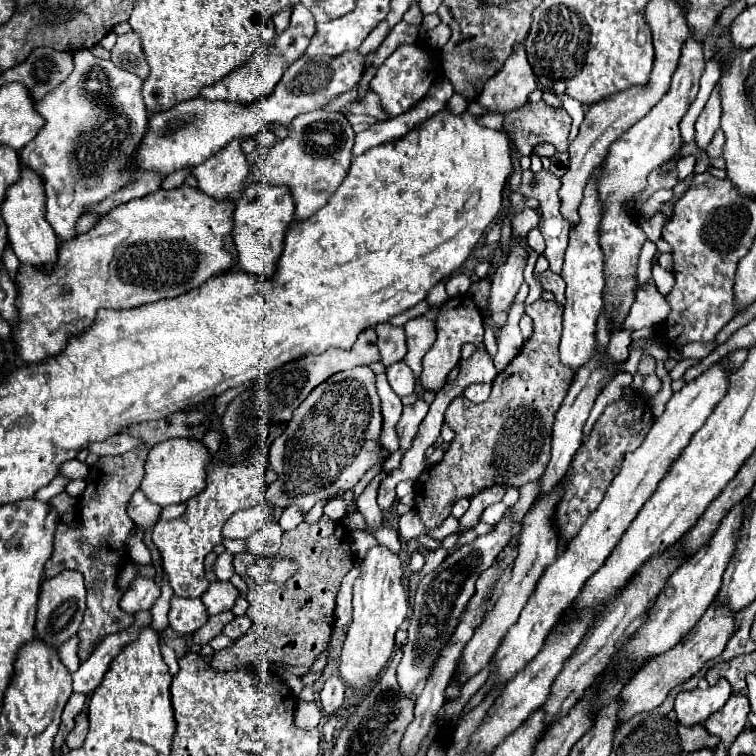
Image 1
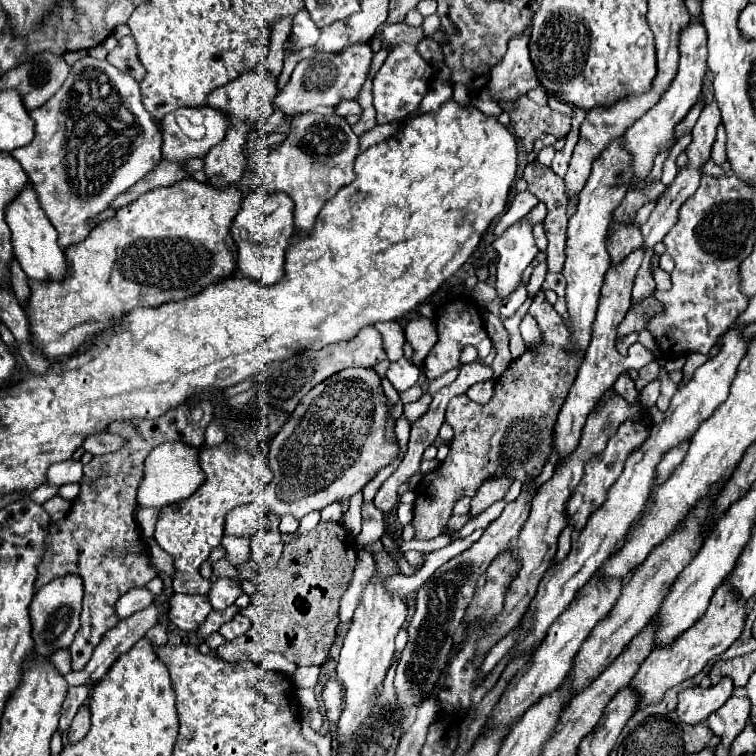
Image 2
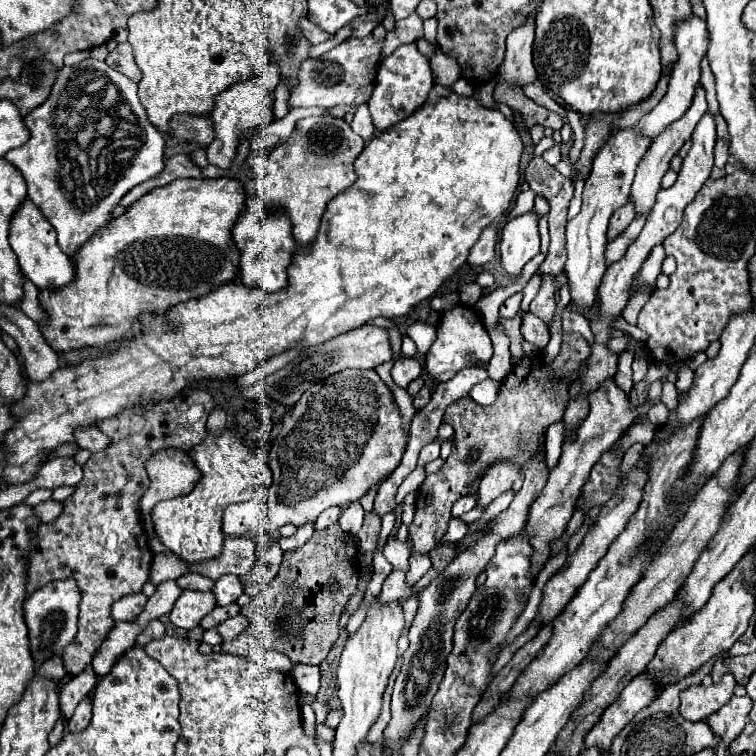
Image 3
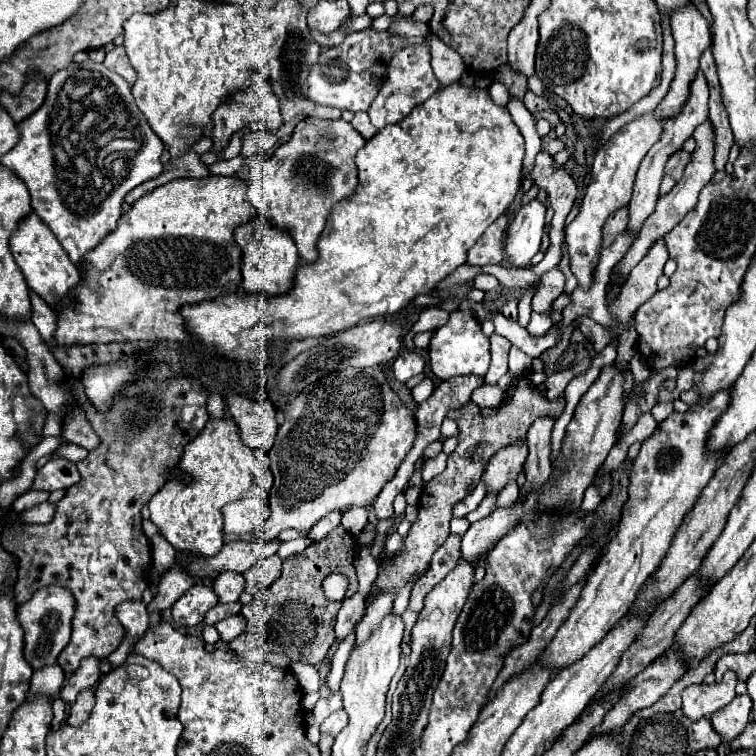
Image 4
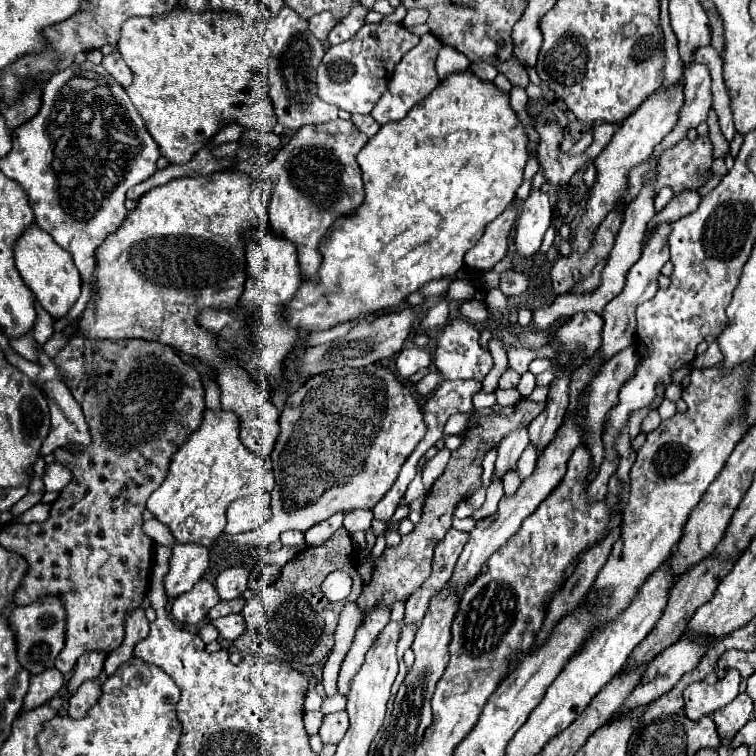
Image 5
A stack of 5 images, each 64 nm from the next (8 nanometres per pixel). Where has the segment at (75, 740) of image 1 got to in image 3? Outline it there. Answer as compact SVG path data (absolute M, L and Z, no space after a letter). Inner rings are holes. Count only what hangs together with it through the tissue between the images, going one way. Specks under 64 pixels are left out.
M86 696L86 700L80 700L78 708L74 710L74 714L66 722L66 726L70 732L80 732L90 724L90 718L92 718L92 700Z

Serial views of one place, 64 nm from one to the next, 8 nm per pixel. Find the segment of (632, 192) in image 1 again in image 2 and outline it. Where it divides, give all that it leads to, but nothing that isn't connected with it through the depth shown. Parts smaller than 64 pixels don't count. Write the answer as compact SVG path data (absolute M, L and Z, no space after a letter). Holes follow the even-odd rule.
M692 20L688 28L682 30L680 36L680 66L678 72L670 84L670 88L662 94L658 104L654 104L640 120L636 120L624 134L626 138L626 150L632 154L634 160L634 176L642 178L650 172L652 162L658 154L658 150L666 144L670 144L674 136L674 126L688 114L688 110L696 104L700 92L702 92L702 78L704 72L708 70L706 66L706 28L700 20ZM610 224L608 228L608 252L612 264L622 262L632 250L642 246L642 234L632 224Z

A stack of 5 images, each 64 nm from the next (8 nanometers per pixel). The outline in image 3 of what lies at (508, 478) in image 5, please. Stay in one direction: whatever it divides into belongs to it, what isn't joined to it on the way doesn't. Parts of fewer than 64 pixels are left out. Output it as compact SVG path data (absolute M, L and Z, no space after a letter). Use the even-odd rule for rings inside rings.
M510 488L506 494L502 494L498 500L494 500L488 508L486 508L486 512L484 512L484 516L478 520L478 522L474 522L474 524L470 524L470 530L474 530L474 528L478 528L482 522L486 522L486 520L490 520L490 518L494 518L494 516L498 516L500 512L504 512L508 506L510 506L510 502L512 502L512 498L516 496L516 492Z

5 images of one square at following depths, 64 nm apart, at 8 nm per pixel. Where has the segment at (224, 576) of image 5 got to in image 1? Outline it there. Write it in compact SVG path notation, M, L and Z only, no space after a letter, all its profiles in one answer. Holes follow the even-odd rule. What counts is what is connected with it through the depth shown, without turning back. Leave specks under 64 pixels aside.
M216 580L210 584L210 588L202 594L202 602L206 604L206 610L210 616L226 612L234 606L234 600L238 598L238 588L232 586L230 582Z

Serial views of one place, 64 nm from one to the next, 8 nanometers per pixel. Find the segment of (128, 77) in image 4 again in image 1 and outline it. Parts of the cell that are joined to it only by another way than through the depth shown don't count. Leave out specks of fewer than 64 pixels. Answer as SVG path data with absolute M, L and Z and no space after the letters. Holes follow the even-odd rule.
M134 32L122 34L118 36L118 42L112 48L112 56L110 60L118 66L124 68L128 72L134 72L138 78L146 78L148 76L148 64L144 60L142 54L142 46L140 46L140 38Z

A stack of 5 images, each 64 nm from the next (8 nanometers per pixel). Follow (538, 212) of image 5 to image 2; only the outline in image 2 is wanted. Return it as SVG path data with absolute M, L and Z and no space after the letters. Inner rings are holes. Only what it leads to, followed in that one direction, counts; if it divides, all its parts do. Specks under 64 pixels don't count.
M522 218L492 242L494 250L498 252L496 292L502 296L510 294L518 286L524 268L538 254L532 228L534 226L530 224L530 220Z

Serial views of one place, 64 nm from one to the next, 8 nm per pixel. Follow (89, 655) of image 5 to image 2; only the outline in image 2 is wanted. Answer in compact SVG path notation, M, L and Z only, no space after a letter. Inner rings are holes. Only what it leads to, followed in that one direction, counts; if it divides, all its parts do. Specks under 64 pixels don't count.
M80 684L80 686L68 688L66 700L64 700L64 704L62 704L62 716L60 716L60 726L58 726L60 732L66 732L66 730L70 728L72 718L76 716L80 704L86 702L86 698L90 696L90 690L92 690L92 688L94 688L94 684Z

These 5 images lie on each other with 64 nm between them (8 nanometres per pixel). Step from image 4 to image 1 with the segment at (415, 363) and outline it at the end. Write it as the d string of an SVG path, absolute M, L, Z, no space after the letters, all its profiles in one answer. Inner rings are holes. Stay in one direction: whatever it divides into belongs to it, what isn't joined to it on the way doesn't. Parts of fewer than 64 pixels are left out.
M404 360L388 366L388 368L386 368L386 376L388 376L388 382L390 382L392 390L394 390L398 396L404 396L404 394L414 392L416 378L414 378L414 372L408 368L408 364L406 364Z

